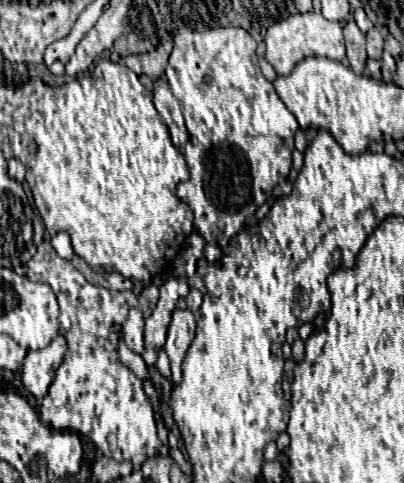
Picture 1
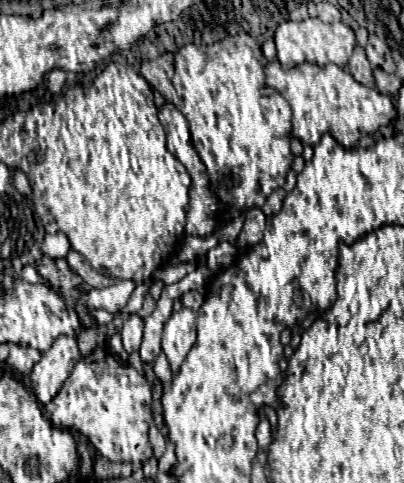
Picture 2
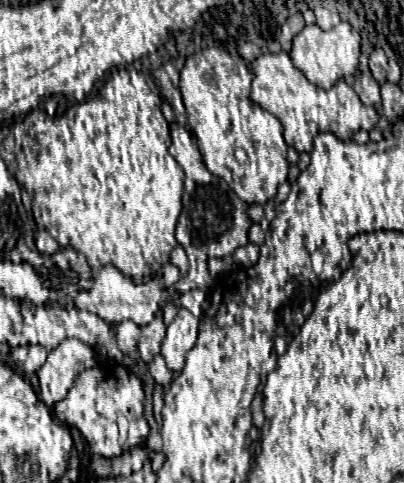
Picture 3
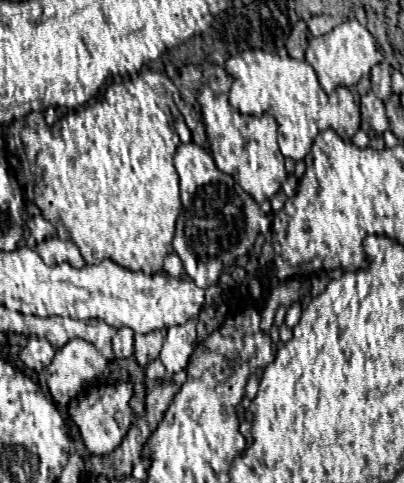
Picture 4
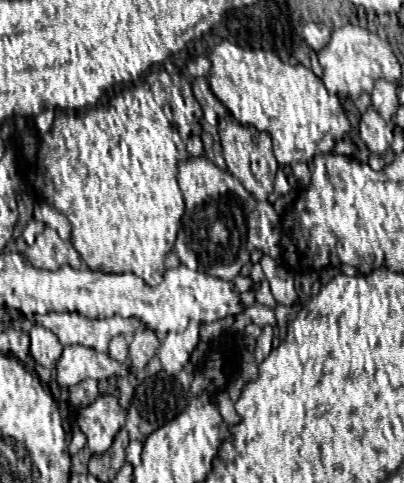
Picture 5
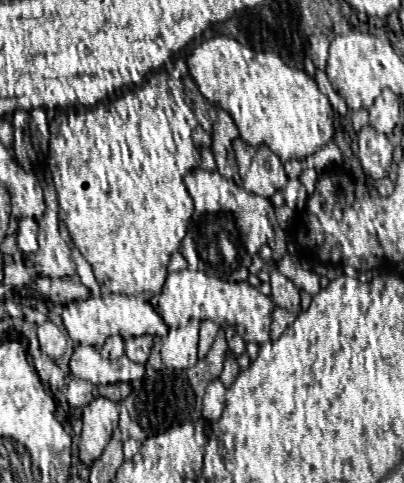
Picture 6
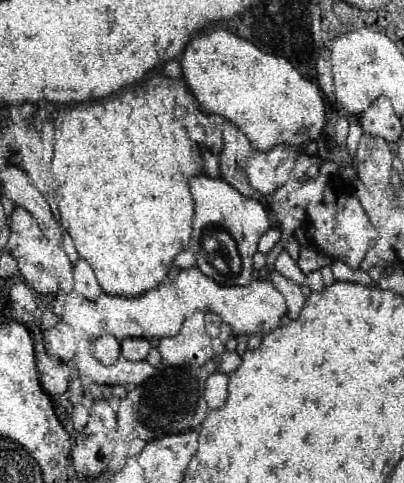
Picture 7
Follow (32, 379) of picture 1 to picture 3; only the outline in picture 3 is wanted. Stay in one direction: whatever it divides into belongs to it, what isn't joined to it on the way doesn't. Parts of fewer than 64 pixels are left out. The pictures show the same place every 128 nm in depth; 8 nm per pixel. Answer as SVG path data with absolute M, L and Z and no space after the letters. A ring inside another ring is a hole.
M68 338L60 342L60 346L48 354L46 364L38 370L40 398L48 406L58 404L72 388L76 376L84 372L84 368L94 366L96 366L96 352L82 340Z

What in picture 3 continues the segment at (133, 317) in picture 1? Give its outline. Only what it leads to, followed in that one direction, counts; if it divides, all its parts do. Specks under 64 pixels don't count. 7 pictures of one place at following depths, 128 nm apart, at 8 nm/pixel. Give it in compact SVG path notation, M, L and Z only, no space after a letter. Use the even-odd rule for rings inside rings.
M130 320L120 322L116 326L116 342L118 342L118 348L124 354L134 356L136 354L136 344L138 344L138 334L140 334L140 328L136 324L132 324Z

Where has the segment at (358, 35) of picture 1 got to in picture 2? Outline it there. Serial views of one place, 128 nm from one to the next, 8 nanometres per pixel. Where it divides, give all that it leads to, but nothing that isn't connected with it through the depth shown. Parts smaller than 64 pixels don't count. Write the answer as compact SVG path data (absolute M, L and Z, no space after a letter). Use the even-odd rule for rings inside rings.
M356 46L354 54L350 56L348 70L350 70L350 74L354 76L354 80L356 80L356 82L360 82L360 84L364 84L366 88L374 88L374 86L376 86L376 84L374 84L372 66L370 66L370 62L368 62L366 54L364 54L364 48Z

